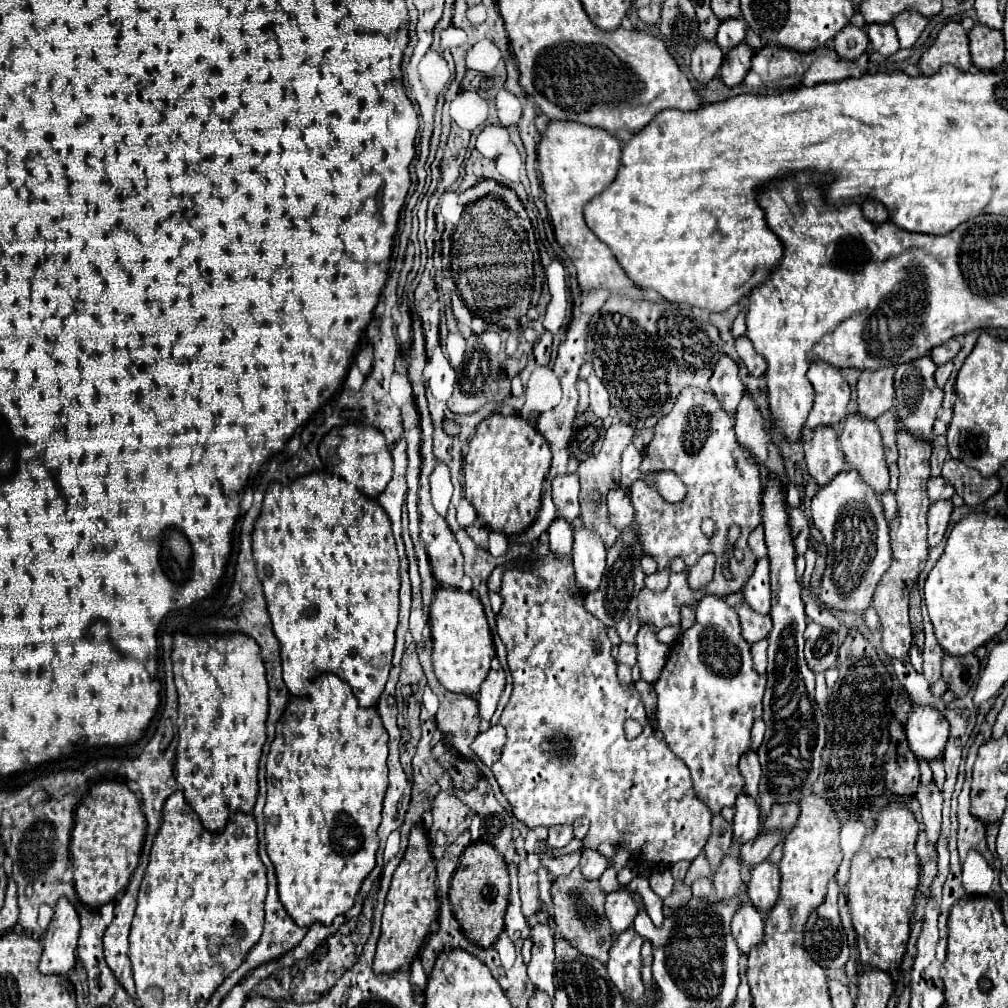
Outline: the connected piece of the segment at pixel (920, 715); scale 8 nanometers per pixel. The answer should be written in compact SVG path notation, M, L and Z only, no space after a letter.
M912 705L906 721L906 735L912 753L918 759L932 763L944 753L944 745L948 741L948 721L934 707Z

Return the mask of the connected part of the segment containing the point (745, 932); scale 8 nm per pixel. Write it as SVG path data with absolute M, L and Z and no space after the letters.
M744 899L732 919L732 933L742 953L748 953L748 949L756 945L756 941L760 941L762 925L764 925L762 913L748 899Z

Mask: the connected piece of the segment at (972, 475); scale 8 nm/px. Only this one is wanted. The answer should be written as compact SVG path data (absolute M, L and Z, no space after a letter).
M946 459L942 467L942 477L956 489L966 505L984 503L988 497L992 497L992 493L996 493L996 489L1000 489L998 475L982 477L980 471L956 459Z

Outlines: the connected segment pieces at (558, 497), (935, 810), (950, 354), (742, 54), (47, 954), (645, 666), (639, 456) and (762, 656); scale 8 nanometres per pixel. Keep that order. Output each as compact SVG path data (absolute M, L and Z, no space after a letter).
M558 475L556 481L552 481L552 497L558 515L562 515L568 523L574 523L580 513L578 505L578 493L580 493L580 481L578 475Z
M920 783L918 791L916 791L916 799L920 801L920 807L922 807L924 831L932 841L936 841L938 833L940 833L940 825L942 825L942 817L940 817L942 793L934 783L930 783L930 785Z
M954 337L954 339L948 339L946 343L938 345L930 353L932 353L932 359L936 359L936 365L944 365L946 361L950 361L950 359L956 357L956 353L960 351L960 347L962 347L962 339Z
M742 41L742 43L736 45L736 47L732 47L732 49L724 55L722 69L720 69L720 77L722 77L722 81L724 81L728 87L734 87L734 85L742 83L744 75L746 75L748 69L750 69L752 55L754 55L754 49L752 49L746 41Z
M62 897L54 911L54 921L42 937L44 955L40 961L42 973L52 975L68 975L76 965L76 945L80 935L78 913L72 903Z
M650 625L640 627L636 637L636 647L638 647L638 667L642 671L642 679L654 683L662 673L670 647L662 645L656 639L656 629Z
M632 443L624 449L624 455L622 455L622 485L624 487L630 487L634 481L642 477L640 473L642 459L644 459L644 451L636 449Z
M762 639L758 643L752 645L752 657L754 657L754 665L756 665L756 671L758 673L766 673L766 663L768 663L768 655L766 655L766 649L768 649L768 639Z

